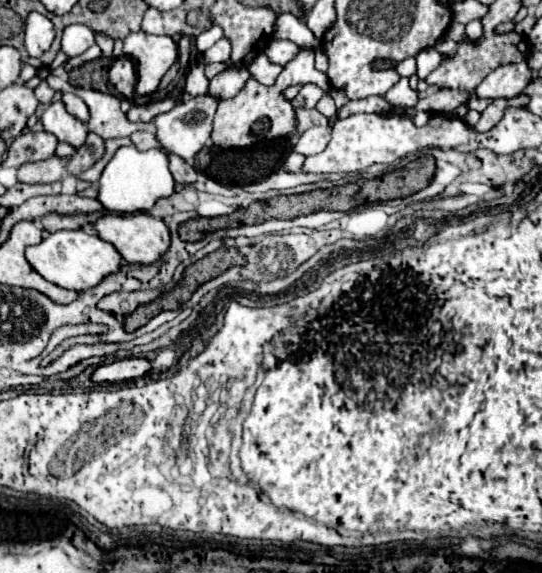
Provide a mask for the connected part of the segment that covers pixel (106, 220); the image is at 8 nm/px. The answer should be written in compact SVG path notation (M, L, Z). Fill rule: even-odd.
M135 213L135 215L105 215L101 217L95 225L99 231L99 237L107 243L111 243L121 257L127 263L135 263L135 265L151 265L155 261L159 261L163 257L163 253L167 253L167 249L171 247L171 233L167 229L167 225L161 219L151 217L149 213Z

